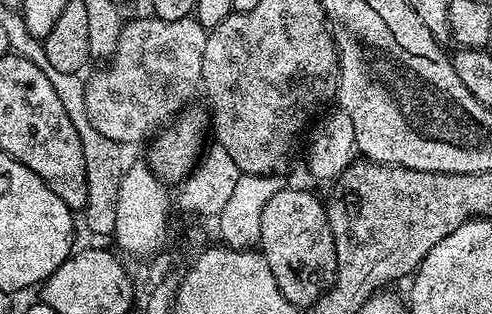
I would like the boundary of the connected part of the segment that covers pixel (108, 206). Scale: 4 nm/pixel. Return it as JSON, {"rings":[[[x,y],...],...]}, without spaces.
{"rings":[[[51,62],[45,66],[39,66],[47,78],[51,78],[51,86],[59,94],[59,102],[63,102],[63,110],[67,110],[67,118],[79,130],[79,138],[83,142],[83,162],[87,162],[87,206],[83,210],[85,216],[85,228],[93,236],[112,237],[116,230],[116,203],[119,202],[120,183],[123,182],[127,159],[123,153],[122,145],[111,142],[111,138],[103,138],[95,126],[87,118],[87,106],[85,105],[86,81],[78,73],[63,74],[63,70],[55,70]]]}

